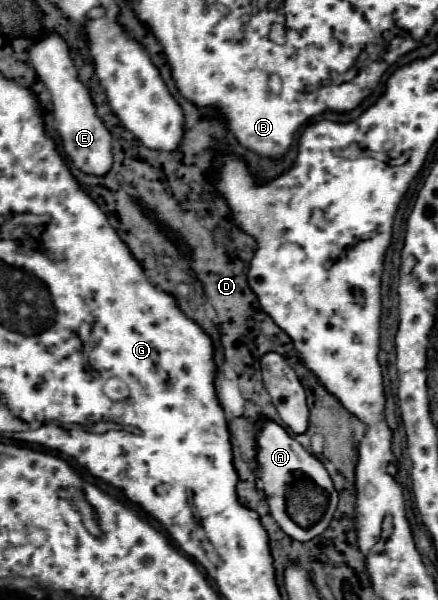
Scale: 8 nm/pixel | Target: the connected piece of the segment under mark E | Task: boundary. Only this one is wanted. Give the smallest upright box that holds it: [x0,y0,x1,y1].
[28,31,112,175]

